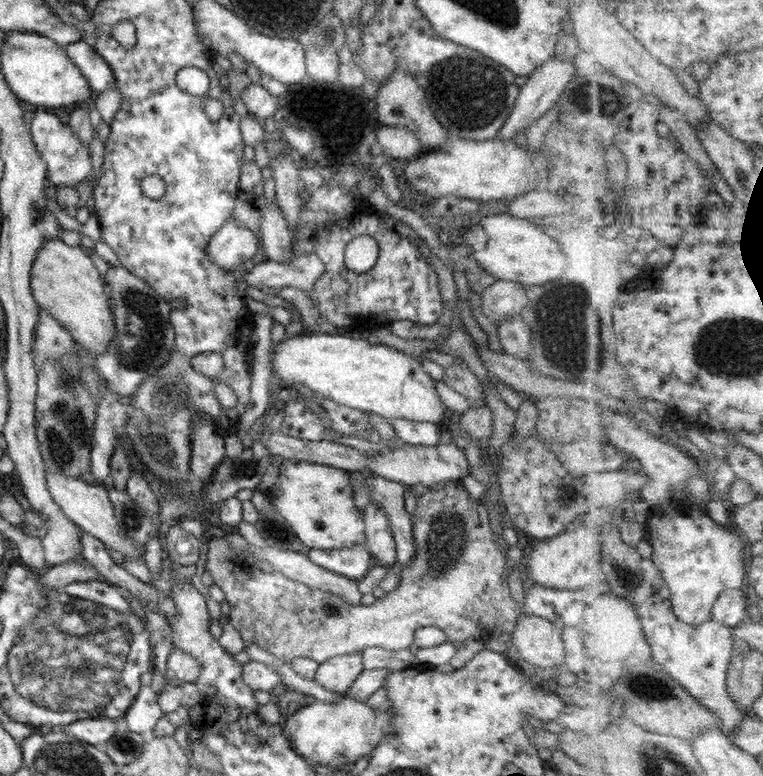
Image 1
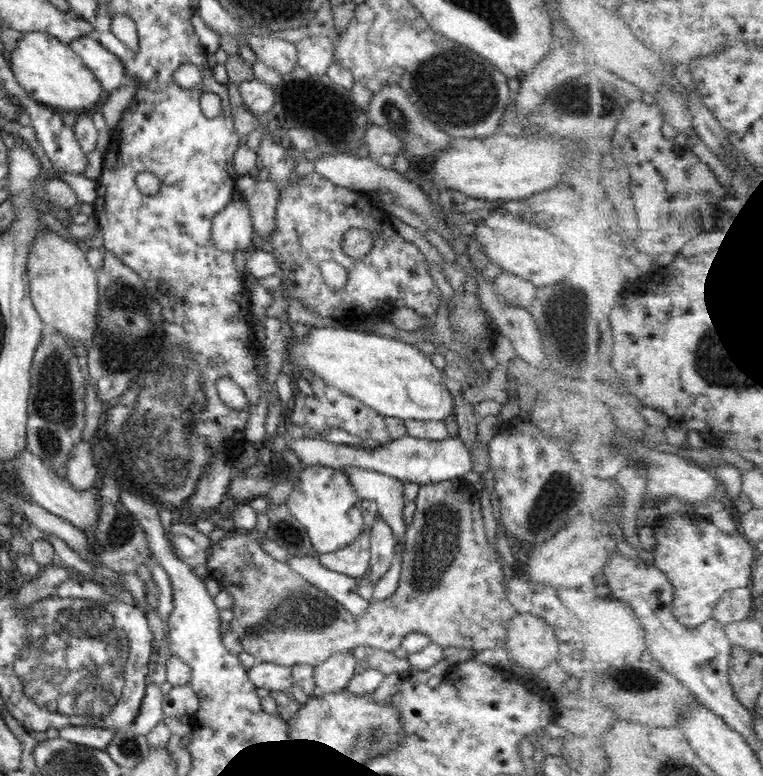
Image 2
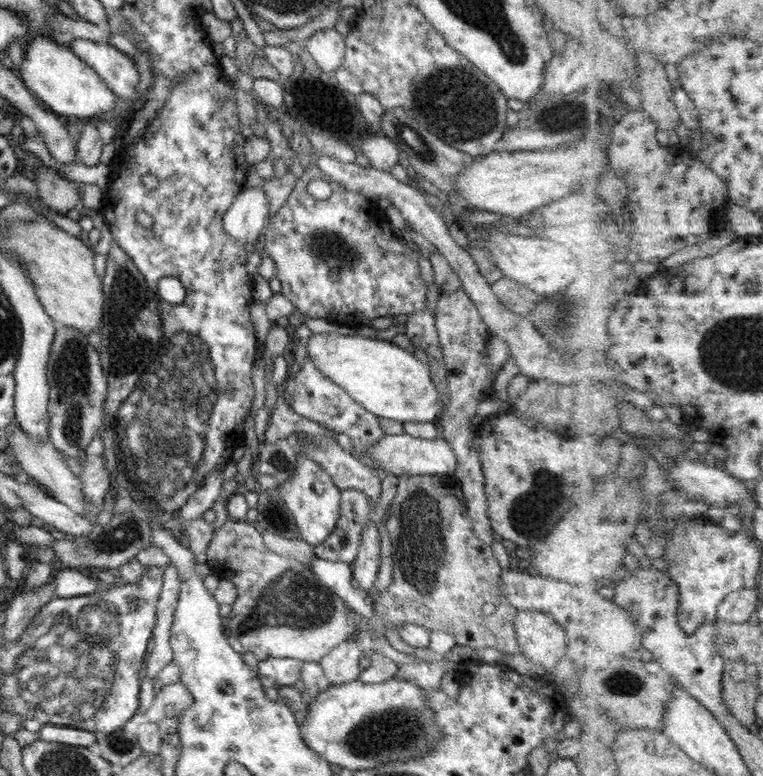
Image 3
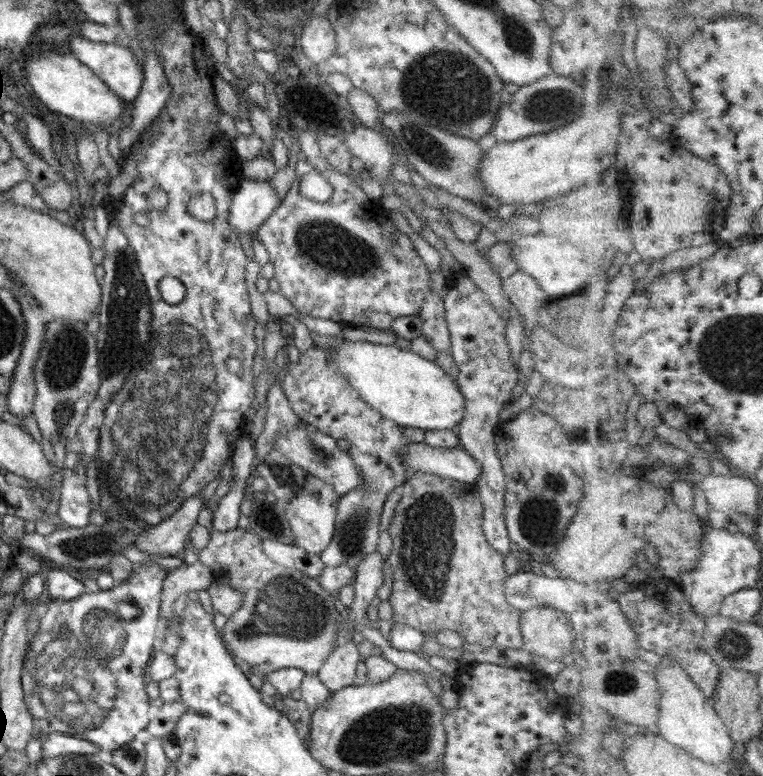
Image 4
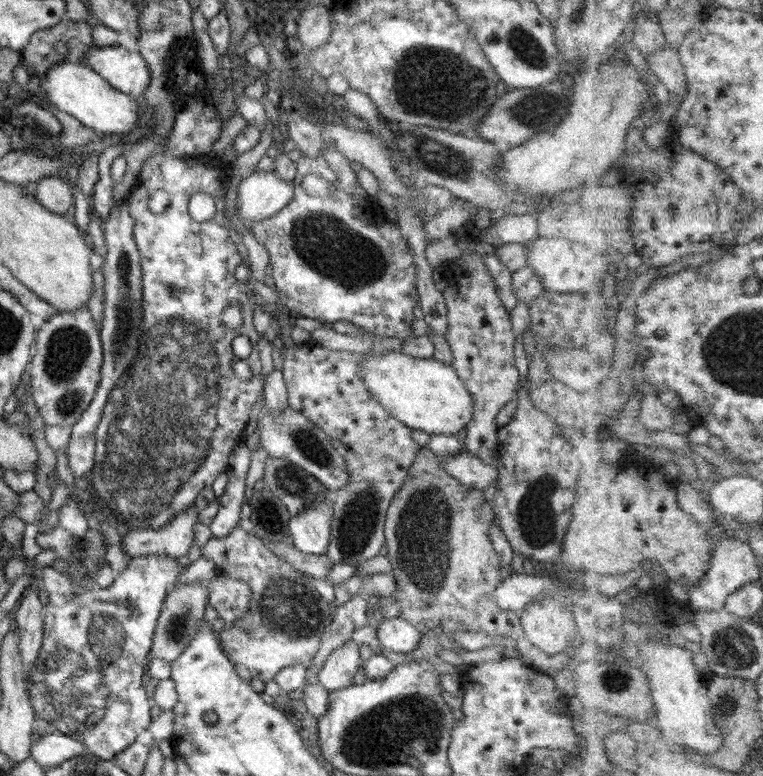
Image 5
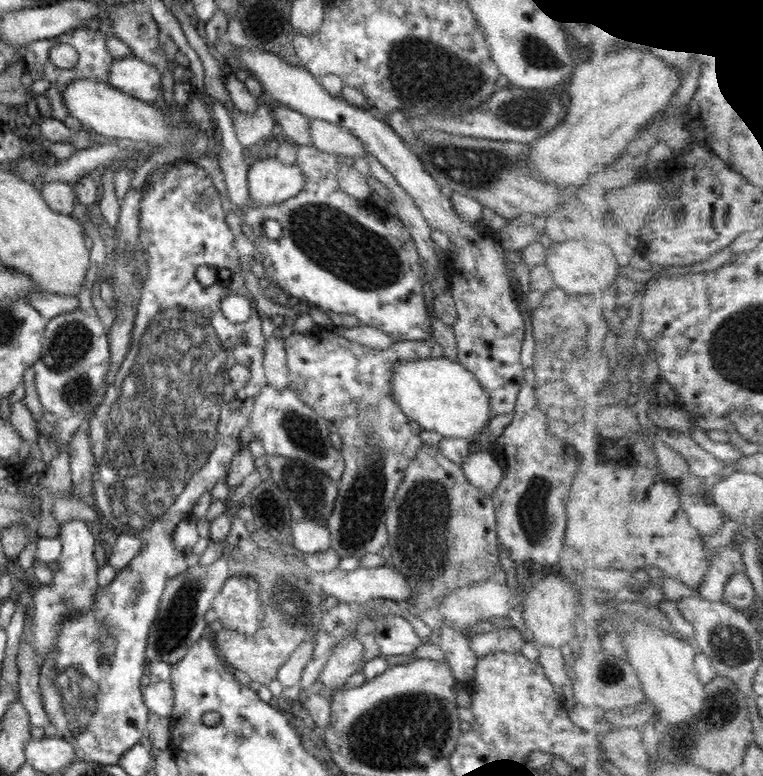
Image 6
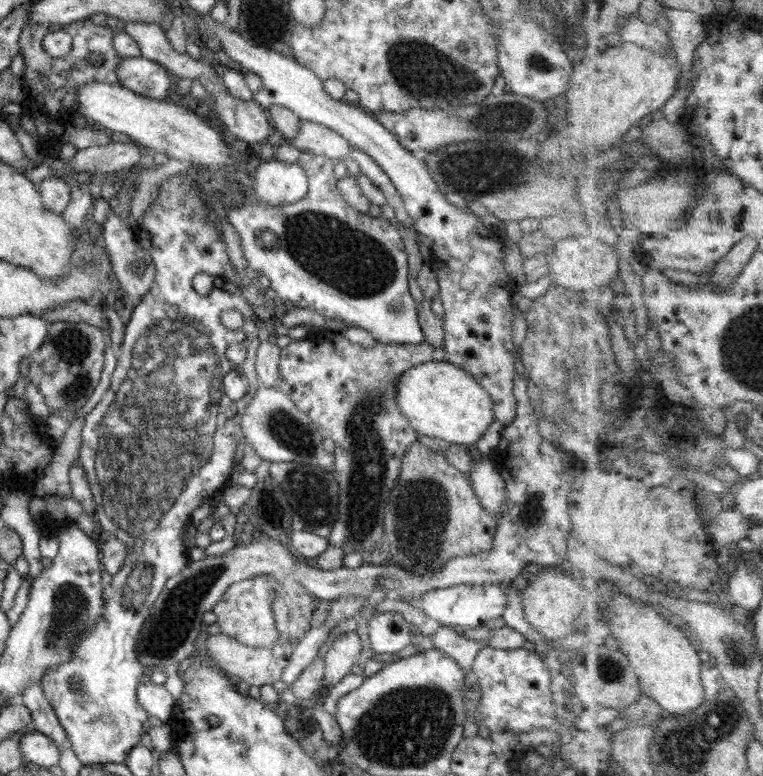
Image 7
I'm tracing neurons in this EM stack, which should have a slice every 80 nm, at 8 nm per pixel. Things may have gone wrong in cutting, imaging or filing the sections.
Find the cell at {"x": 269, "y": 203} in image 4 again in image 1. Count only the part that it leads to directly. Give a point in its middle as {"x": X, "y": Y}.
{"x": 233, "y": 245}

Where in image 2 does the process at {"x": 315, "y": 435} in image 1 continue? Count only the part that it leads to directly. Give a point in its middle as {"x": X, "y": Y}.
{"x": 329, "y": 408}

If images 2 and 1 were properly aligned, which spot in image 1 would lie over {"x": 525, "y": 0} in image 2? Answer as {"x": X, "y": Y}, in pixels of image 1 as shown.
{"x": 532, "y": 0}

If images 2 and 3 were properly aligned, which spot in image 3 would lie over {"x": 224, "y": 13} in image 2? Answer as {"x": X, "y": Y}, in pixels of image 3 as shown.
{"x": 236, "y": 9}

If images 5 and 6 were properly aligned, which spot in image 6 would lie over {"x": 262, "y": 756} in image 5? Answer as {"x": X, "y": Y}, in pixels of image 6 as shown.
{"x": 260, "y": 754}

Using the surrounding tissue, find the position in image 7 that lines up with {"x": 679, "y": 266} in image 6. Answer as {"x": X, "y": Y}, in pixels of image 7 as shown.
{"x": 676, "y": 268}

